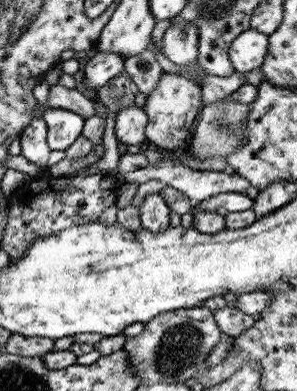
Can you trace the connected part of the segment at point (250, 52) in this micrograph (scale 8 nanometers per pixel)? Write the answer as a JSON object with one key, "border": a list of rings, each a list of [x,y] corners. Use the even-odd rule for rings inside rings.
{"border":[[[249,28],[237,36],[230,45],[229,57],[234,72],[247,73],[257,69],[268,54],[269,36]]]}

